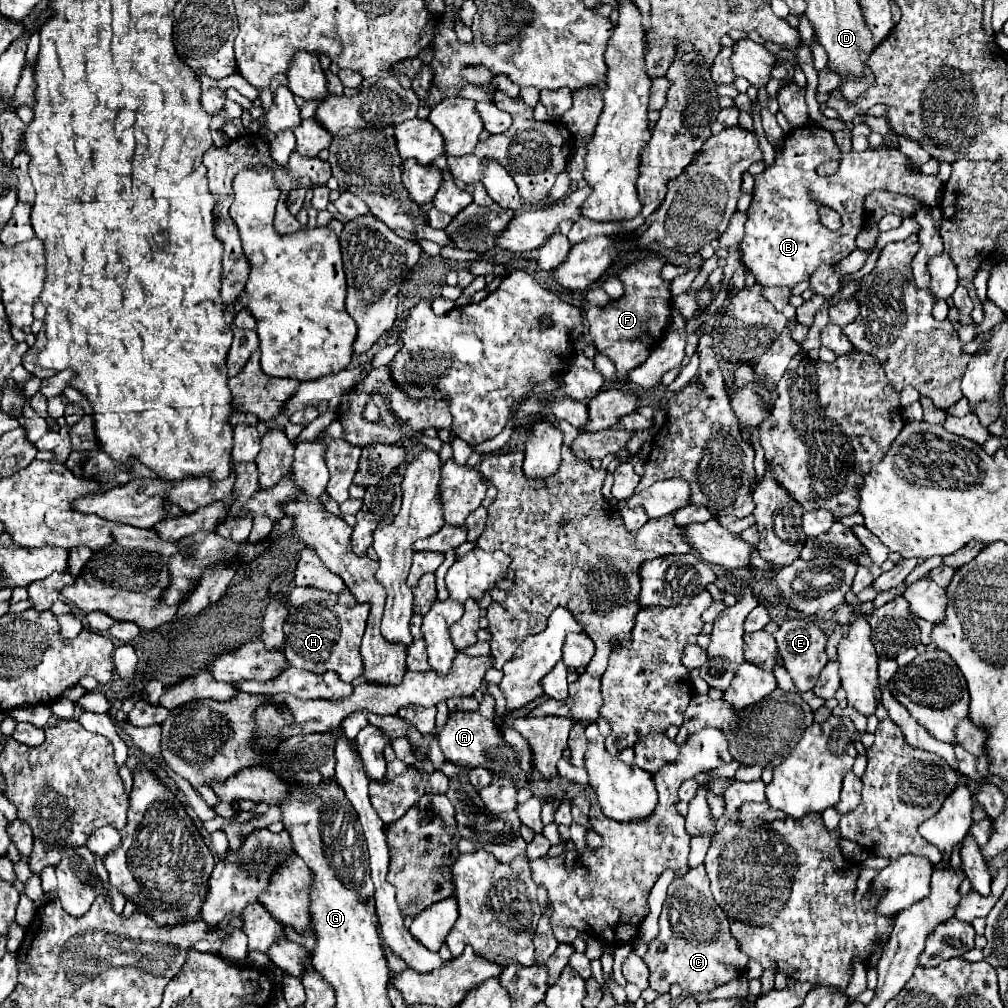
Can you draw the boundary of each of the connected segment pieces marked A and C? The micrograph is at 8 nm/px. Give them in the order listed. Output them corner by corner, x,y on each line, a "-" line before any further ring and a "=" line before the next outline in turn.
450,712
438,734
438,742
446,760
464,766
472,758
476,758
476,764
484,764
486,748
506,746
494,722
480,712
=
704,864
692,868
686,876
674,878
668,886
668,896
658,924
660,934
648,946
644,956
644,962
650,968
650,988
658,994
668,992
672,984
682,986
688,994
708,994
744,974
748,956
738,948
738,942
730,934
726,912
712,898

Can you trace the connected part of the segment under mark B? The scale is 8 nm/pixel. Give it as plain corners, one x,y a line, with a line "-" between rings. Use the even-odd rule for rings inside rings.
806,124
786,134
782,148
776,148
776,162
768,166
762,174
754,178
754,196
748,208
748,220
744,238
740,244
742,264
754,274
760,286
796,286
802,280
808,280
818,264
838,264
856,248
856,234
866,226
866,208
864,200
874,190
886,190
894,194
912,196
926,206
938,206
942,200
942,182
938,176
926,176
920,172
920,166
902,154
894,144
882,144
876,150
864,150
842,154
832,134
816,124
-
828,160
838,160
838,172
832,176
818,176
816,166
-
818,206
828,206
836,210
842,218
842,228
838,232
828,230
820,224

